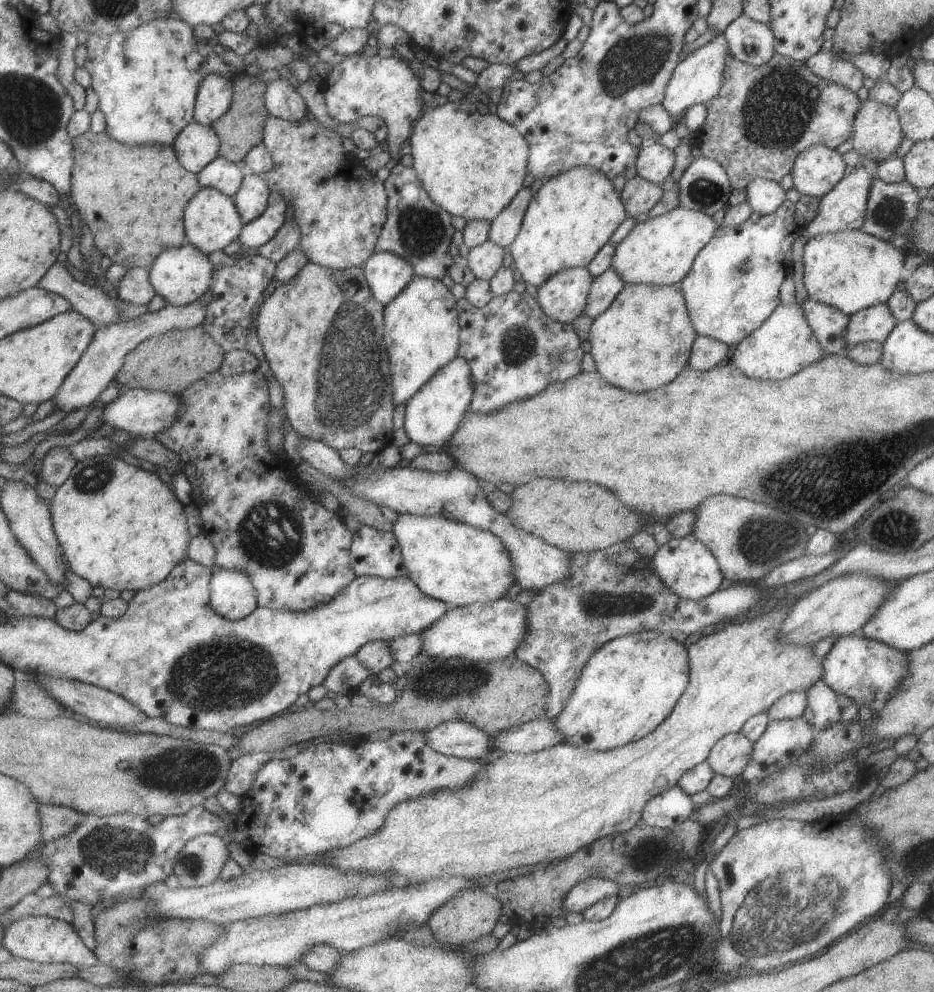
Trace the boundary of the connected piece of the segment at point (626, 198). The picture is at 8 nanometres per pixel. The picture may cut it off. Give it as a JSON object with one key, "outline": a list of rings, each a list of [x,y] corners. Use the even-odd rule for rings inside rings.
{"outline":[[[635,174],[628,178],[620,192],[620,199],[629,216],[645,214],[662,195],[661,184],[652,183]]]}

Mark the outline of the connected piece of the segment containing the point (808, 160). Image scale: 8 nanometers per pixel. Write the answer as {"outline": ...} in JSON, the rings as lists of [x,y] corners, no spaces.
{"outline":[[[811,145],[798,152],[790,170],[795,190],[800,195],[817,198],[827,194],[847,173],[841,155],[823,145]]]}

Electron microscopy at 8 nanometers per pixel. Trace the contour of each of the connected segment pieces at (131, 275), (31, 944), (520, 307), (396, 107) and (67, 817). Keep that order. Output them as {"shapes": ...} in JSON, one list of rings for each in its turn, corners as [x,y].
{"shapes":[[[[133,267],[127,270],[118,286],[121,300],[133,305],[149,304],[156,294],[151,280],[151,270],[143,267]]],[[[30,916],[10,924],[6,929],[4,946],[21,959],[38,963],[71,963],[93,966],[100,964],[94,950],[91,950],[76,931],[72,923],[53,917]]],[[[511,289],[505,294],[493,297],[485,306],[481,308],[474,307],[465,297],[457,299],[457,310],[459,311],[459,323],[460,323],[460,348],[458,350],[458,355],[468,362],[470,370],[472,371],[472,378],[475,381],[475,389],[472,394],[471,405],[469,409],[472,411],[477,411],[478,413],[490,413],[495,409],[500,409],[504,404],[518,401],[524,398],[529,398],[530,396],[536,395],[541,392],[549,383],[564,381],[565,379],[575,376],[579,371],[581,371],[581,357],[584,352],[581,351],[579,347],[579,337],[575,334],[573,327],[570,324],[551,320],[545,313],[541,310],[541,307],[537,304],[536,298],[531,297],[528,293],[523,291],[518,294],[516,291]]],[[[398,54],[391,57],[347,56],[341,64],[334,66],[331,76],[322,81],[322,89],[331,118],[340,123],[351,123],[364,116],[383,117],[389,127],[387,144],[393,159],[401,162],[403,142],[412,137],[416,122],[424,117],[423,86],[421,78],[415,74],[405,58]]],[[[40,804],[40,815],[45,842],[67,837],[81,824],[84,818],[81,811],[59,805]]]]}

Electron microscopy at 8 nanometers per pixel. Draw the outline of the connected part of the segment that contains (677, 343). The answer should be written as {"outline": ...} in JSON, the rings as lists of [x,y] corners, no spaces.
{"outline":[[[625,283],[611,304],[592,320],[588,334],[589,353],[594,360],[594,370],[611,386],[631,392],[649,392],[673,380],[688,364],[696,336],[678,286]]]}

